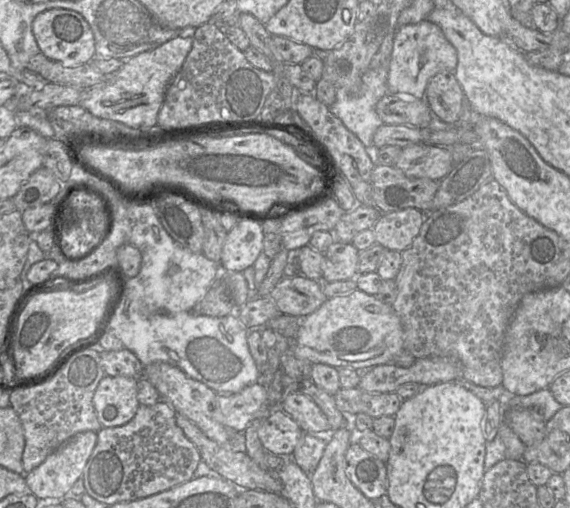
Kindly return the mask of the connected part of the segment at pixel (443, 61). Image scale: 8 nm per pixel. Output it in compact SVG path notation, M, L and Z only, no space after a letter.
M424 20L418 24L401 26L395 34L388 65L388 94L402 94L424 100L429 80L440 72L454 73L457 63L455 47L437 24Z

